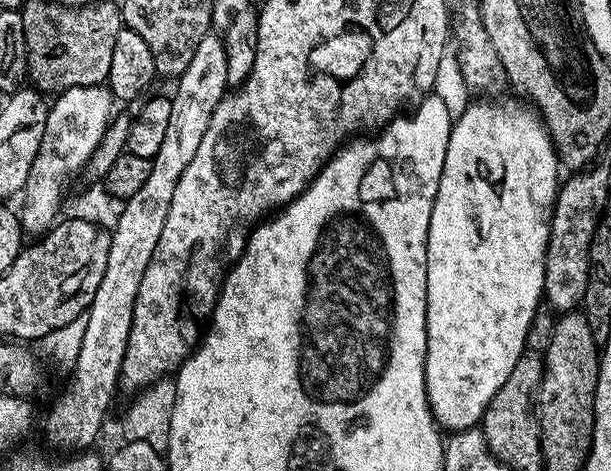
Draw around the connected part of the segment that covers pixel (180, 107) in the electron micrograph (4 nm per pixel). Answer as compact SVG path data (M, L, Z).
M209 33L198 41L198 49L194 49L190 65L186 65L175 83L176 92L170 95L170 126L166 128L162 146L152 159L150 177L146 177L142 189L138 189L134 197L124 200L122 217L110 231L112 240L106 273L86 312L86 333L82 336L82 349L78 349L78 361L70 369L72 380L53 401L44 419L44 435L49 445L57 447L60 453L84 453L91 448L88 446L99 437L104 418L112 407L112 397L118 392L122 357L126 357L138 285L142 285L146 265L150 265L150 257L154 257L154 245L158 245L158 237L162 237L162 225L166 225L166 213L170 213L174 189L186 165L194 161L194 153L198 153L198 144L206 134L206 125L210 125L214 109L218 109L230 87L228 54L219 34Z

